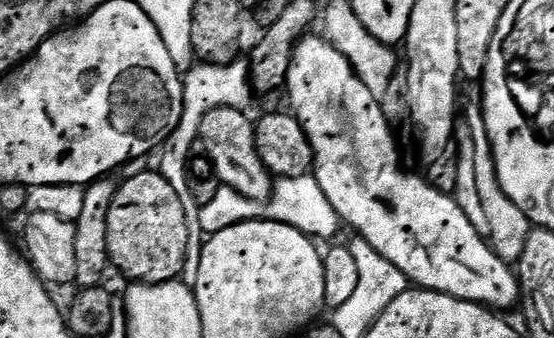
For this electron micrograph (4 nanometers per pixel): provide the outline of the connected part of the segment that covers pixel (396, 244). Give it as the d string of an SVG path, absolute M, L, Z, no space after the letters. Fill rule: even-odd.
M305 34L293 48L289 67L287 93L292 115L303 126L313 147L313 167L327 202L337 212L338 221L350 224L360 239L383 254L398 267L406 281L418 288L429 288L433 292L446 292L460 300L470 300L494 310L505 310L521 300L521 288L517 285L514 269L497 257L486 239L467 222L467 214L459 210L456 200L447 192L426 186L424 175L408 172L401 165L401 152L393 137L391 122L383 118L375 94L363 86L359 74L347 62L347 58L335 48L324 35Z

